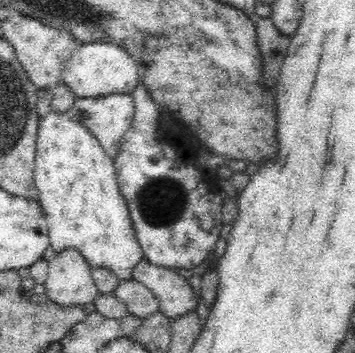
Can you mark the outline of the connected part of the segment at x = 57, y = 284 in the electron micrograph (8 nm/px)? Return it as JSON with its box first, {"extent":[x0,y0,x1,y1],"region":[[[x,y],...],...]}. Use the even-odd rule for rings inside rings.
{"extent":[45,249,101,306],"region":[[[64,249],[49,261],[45,293],[60,306],[92,303],[101,293],[91,271],[78,249]]]}

